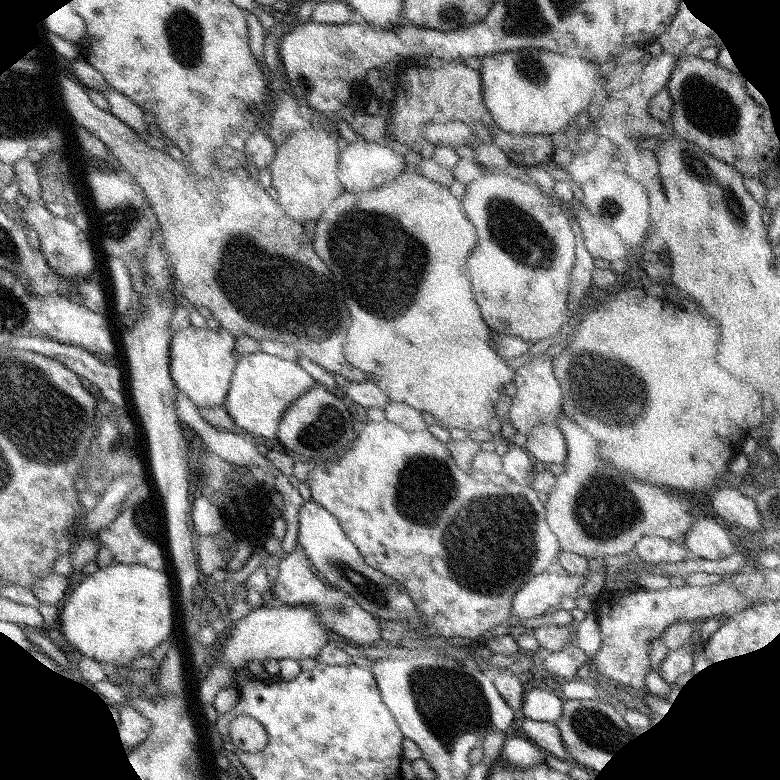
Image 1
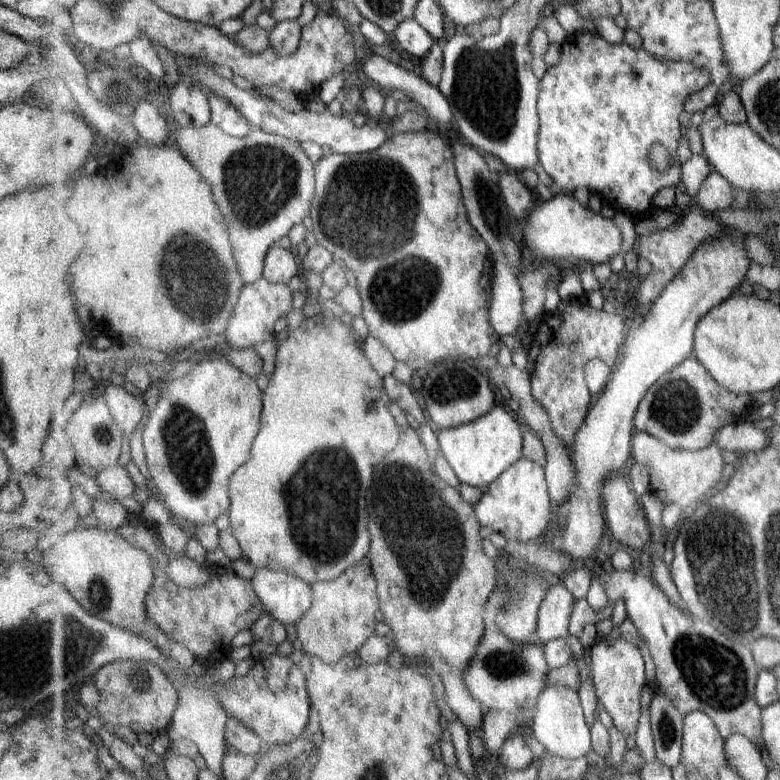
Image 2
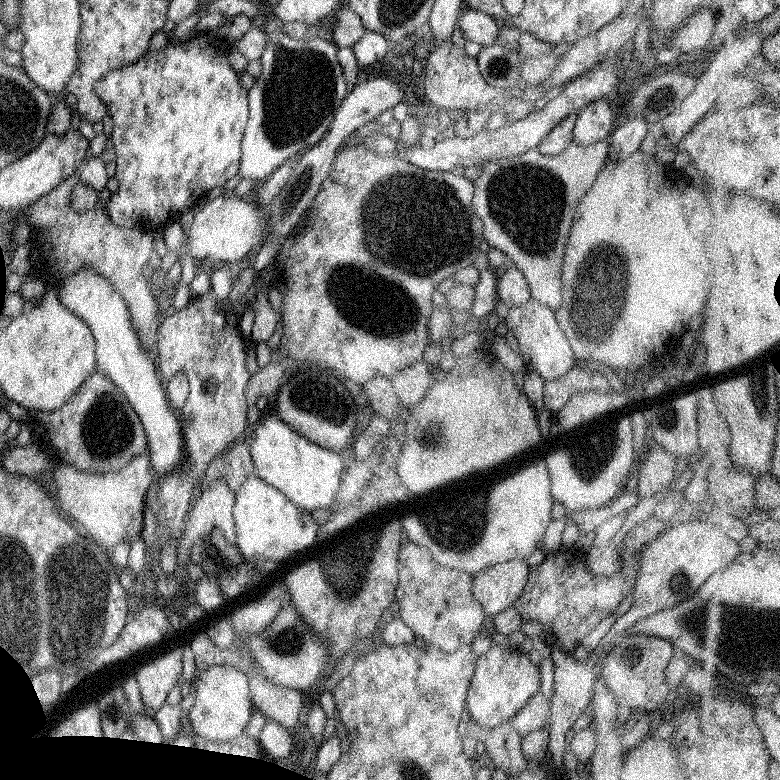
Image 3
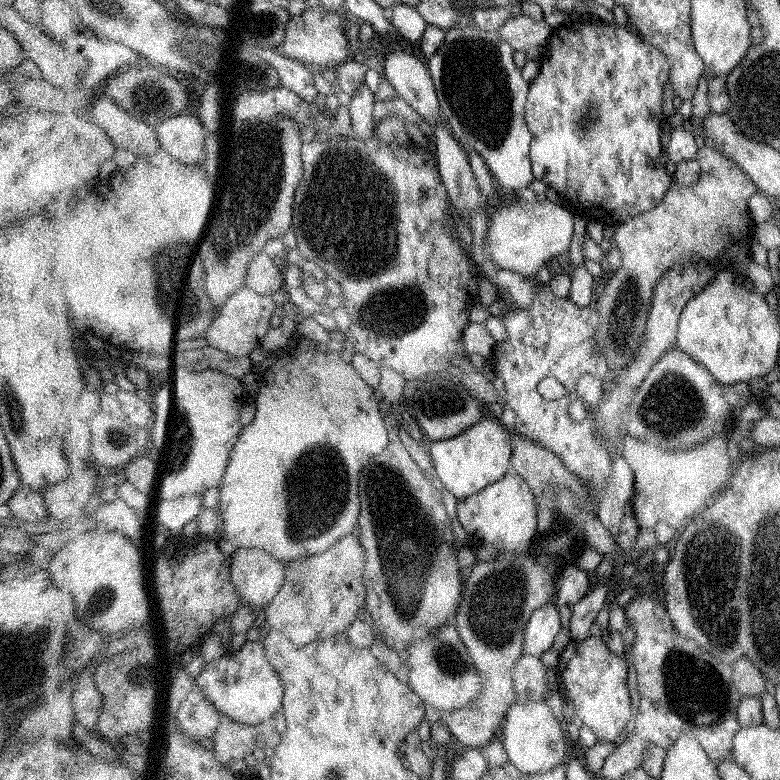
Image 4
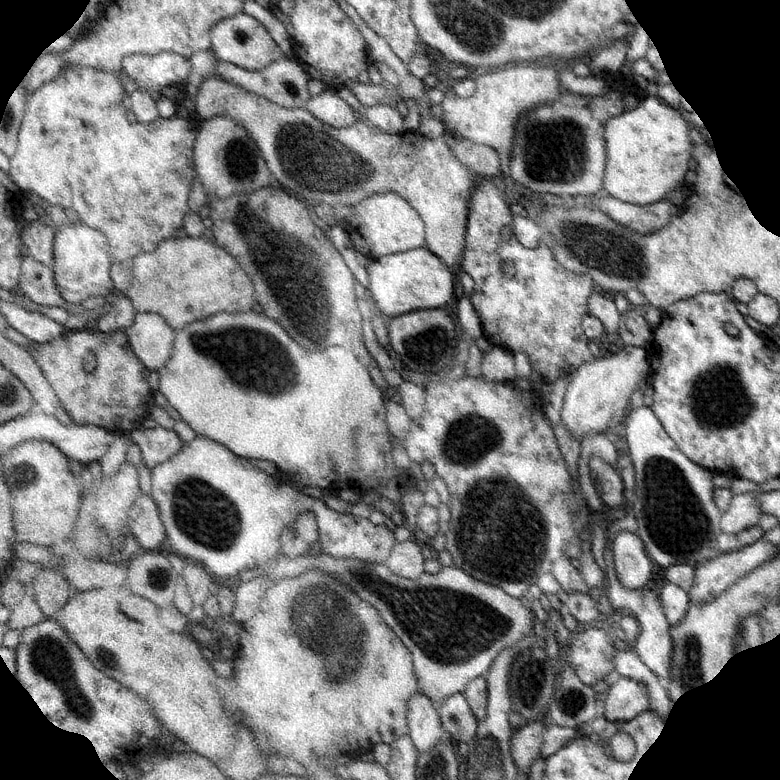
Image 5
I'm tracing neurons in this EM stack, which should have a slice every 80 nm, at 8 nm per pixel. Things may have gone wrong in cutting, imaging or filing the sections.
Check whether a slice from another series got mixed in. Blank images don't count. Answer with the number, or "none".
none

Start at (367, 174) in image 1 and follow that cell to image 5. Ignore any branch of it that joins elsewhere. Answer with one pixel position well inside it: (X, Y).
(152, 337)

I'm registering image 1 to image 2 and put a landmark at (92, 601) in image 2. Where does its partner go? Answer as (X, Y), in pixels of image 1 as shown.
(536, 58)

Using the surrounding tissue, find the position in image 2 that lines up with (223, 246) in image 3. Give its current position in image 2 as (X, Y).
(550, 246)

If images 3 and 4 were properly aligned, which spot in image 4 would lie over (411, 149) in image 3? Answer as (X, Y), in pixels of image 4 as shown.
(363, 119)

